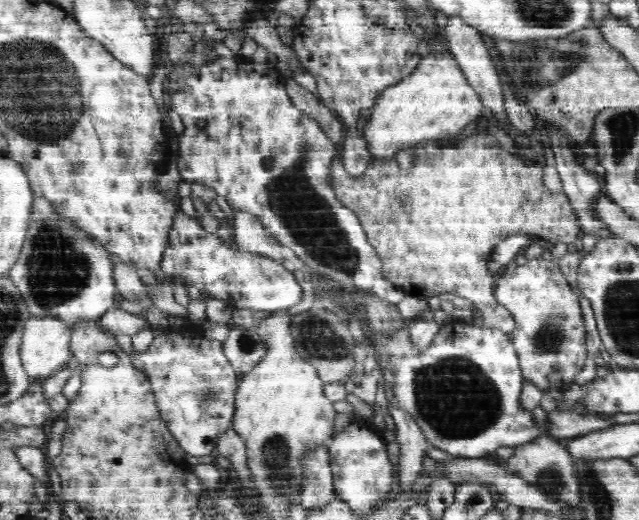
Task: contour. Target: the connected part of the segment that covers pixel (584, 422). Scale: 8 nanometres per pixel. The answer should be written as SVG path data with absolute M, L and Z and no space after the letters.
M556 409L548 414L547 419L550 419L550 423L552 423L549 437L553 440L582 436L593 431L602 431L615 425L611 418L583 416L567 409Z

